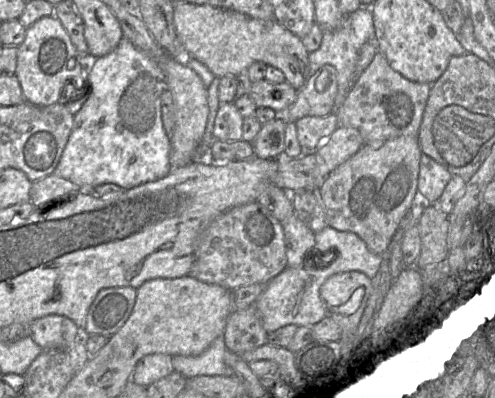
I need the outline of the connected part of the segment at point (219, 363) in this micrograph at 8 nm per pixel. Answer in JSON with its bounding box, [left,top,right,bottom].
[173,333,226,379]

